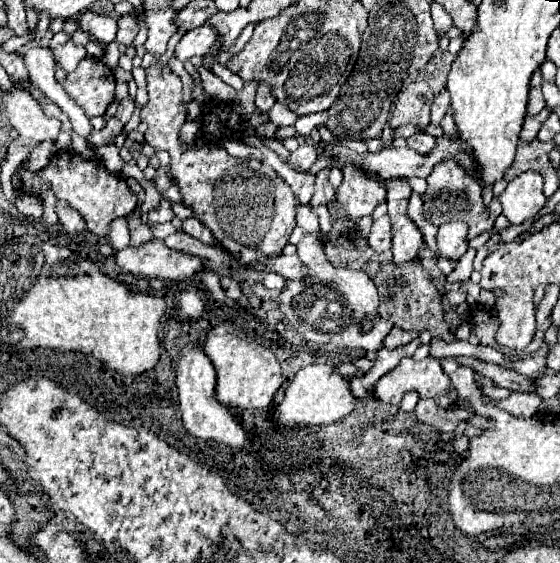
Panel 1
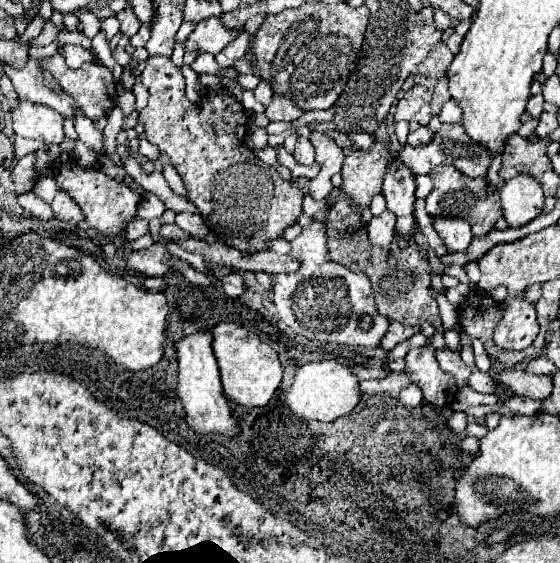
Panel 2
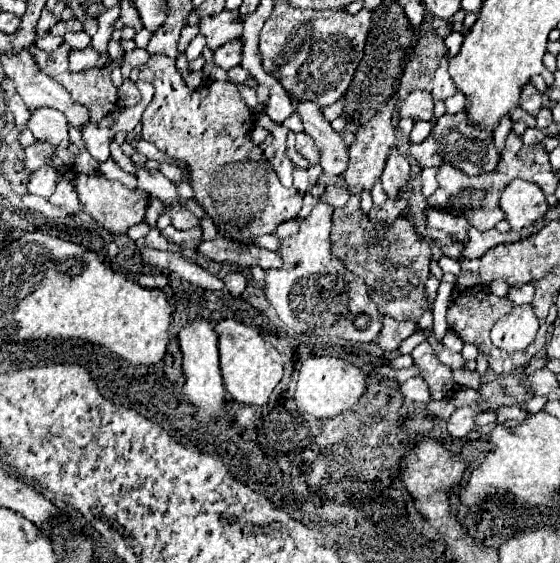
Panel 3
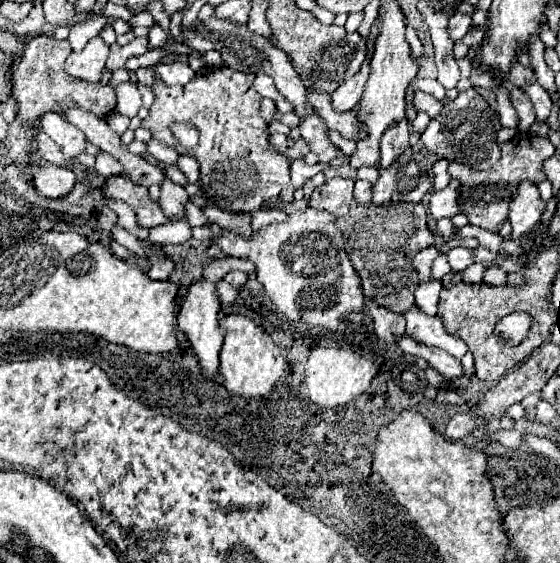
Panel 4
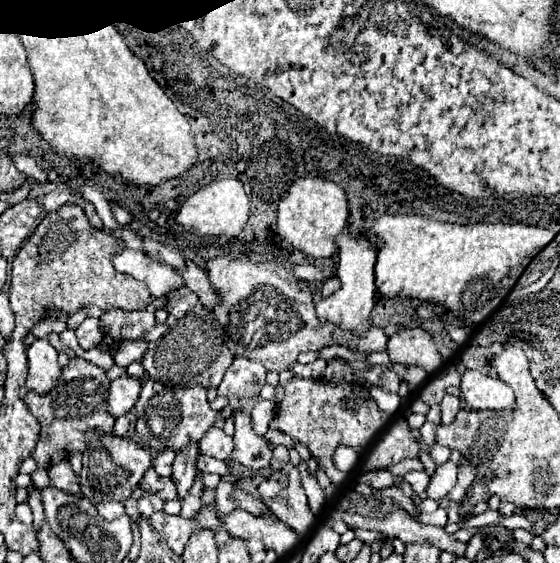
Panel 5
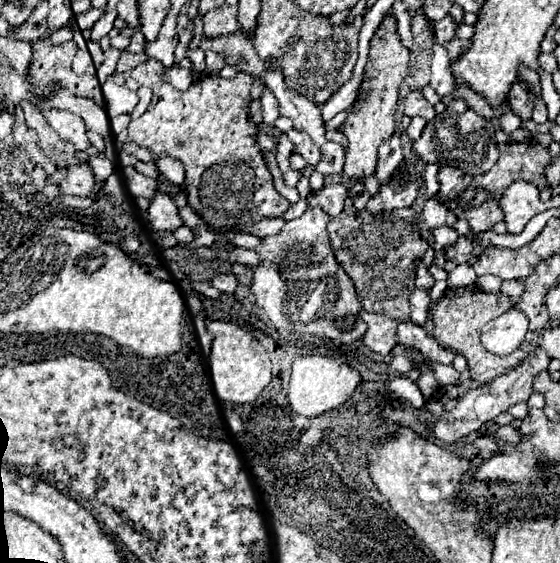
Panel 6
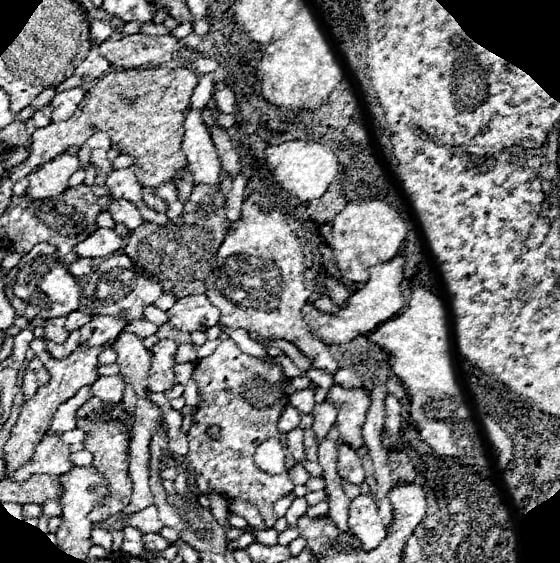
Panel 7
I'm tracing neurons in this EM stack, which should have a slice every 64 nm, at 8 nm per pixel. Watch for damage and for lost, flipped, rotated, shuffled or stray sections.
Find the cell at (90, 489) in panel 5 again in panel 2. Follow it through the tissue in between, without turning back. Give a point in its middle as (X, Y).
(452, 146)

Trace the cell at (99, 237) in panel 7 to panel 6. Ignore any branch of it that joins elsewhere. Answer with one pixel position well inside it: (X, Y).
(436, 215)

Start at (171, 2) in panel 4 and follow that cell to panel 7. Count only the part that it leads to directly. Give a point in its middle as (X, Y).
(191, 558)

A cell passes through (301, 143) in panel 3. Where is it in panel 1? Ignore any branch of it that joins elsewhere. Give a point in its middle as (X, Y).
(305, 156)

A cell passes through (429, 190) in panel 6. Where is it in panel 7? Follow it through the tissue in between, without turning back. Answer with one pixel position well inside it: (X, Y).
(81, 266)

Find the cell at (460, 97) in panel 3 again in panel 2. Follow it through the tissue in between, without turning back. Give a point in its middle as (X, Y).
(451, 113)

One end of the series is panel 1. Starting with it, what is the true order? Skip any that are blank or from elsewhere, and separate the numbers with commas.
1, 2, 3, 6, 4, 7, 5

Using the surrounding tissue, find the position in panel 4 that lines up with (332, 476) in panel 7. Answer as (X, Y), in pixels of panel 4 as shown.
(123, 152)

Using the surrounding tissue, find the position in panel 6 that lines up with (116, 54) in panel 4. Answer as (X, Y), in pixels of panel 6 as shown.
(110, 56)

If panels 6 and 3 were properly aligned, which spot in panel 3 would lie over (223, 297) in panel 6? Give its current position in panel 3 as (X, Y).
(233, 294)

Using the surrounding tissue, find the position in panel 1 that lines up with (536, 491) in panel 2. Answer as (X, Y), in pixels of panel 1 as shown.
(536, 491)

